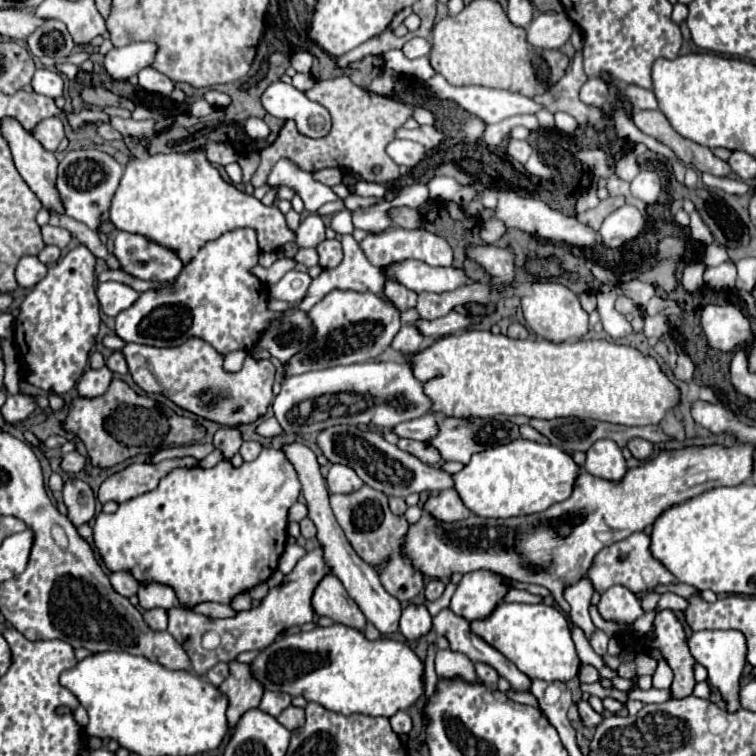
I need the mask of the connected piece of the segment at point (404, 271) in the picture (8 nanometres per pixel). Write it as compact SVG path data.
M398 261L394 265L386 265L384 269L386 277L394 277L394 281L402 281L406 289L410 291L452 291L456 287L462 287L470 283L466 273L462 269L454 267L430 267L422 261Z

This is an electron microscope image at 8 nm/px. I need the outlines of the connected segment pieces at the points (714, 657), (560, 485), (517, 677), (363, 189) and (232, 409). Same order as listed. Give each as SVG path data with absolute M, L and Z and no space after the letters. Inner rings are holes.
M698 631L688 637L688 647L696 663L708 669L708 683L720 691L726 701L726 711L736 713L740 709L740 673L746 663L744 635L740 631Z
M514 439L506 445L476 453L470 463L454 475L454 487L464 505L480 517L508 519L542 513L550 505L564 501L574 491L580 465L556 445Z
M442 609L434 617L434 629L438 635L444 635L450 641L450 649L464 653L470 661L482 661L492 665L502 677L510 681L514 689L528 691L530 679L516 669L514 663L510 663L502 653L498 653L492 645L488 645L484 639L474 635L470 631L470 623L464 617L458 617L450 609Z
M360 179L360 181L356 183L356 193L358 193L360 197L384 197L384 195L386 195L386 186L382 185L382 183Z
M190 337L190 341L178 347L150 347L128 343L122 349L130 375L134 383L146 393L162 393L178 407L214 421L222 427L242 427L256 425L270 409L270 401L274 399L272 385L276 369L268 359L254 359L252 351L246 353L244 365L240 371L230 373L224 365L224 355L220 355L212 345L198 337Z

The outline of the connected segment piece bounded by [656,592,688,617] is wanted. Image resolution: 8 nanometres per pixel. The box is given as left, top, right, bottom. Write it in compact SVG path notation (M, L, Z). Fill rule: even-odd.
M668 592L661 596L657 610L671 609L677 616L683 615L683 610L688 606L688 601L675 593ZM680 606L680 609L679 609Z

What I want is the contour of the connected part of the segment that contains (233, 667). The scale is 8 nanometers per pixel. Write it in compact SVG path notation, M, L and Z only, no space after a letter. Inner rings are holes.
M230 661L230 675L226 677L226 681L218 687L224 695L228 695L230 705L228 705L228 725L234 729L234 725L240 721L240 717L258 707L264 687L262 683L254 677L254 671L248 663L240 663L240 661Z

